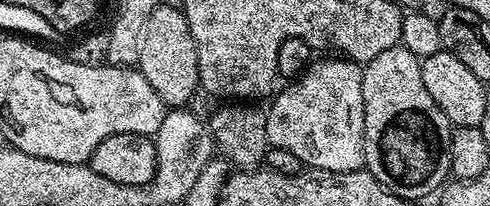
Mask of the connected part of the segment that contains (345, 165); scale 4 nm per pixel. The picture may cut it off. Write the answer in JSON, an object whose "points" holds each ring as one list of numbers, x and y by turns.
{"points":[[323,58,291,84,266,109,267,143,297,154,308,169,320,172,357,172,364,167,365,106,361,94,363,68,346,58]]}

